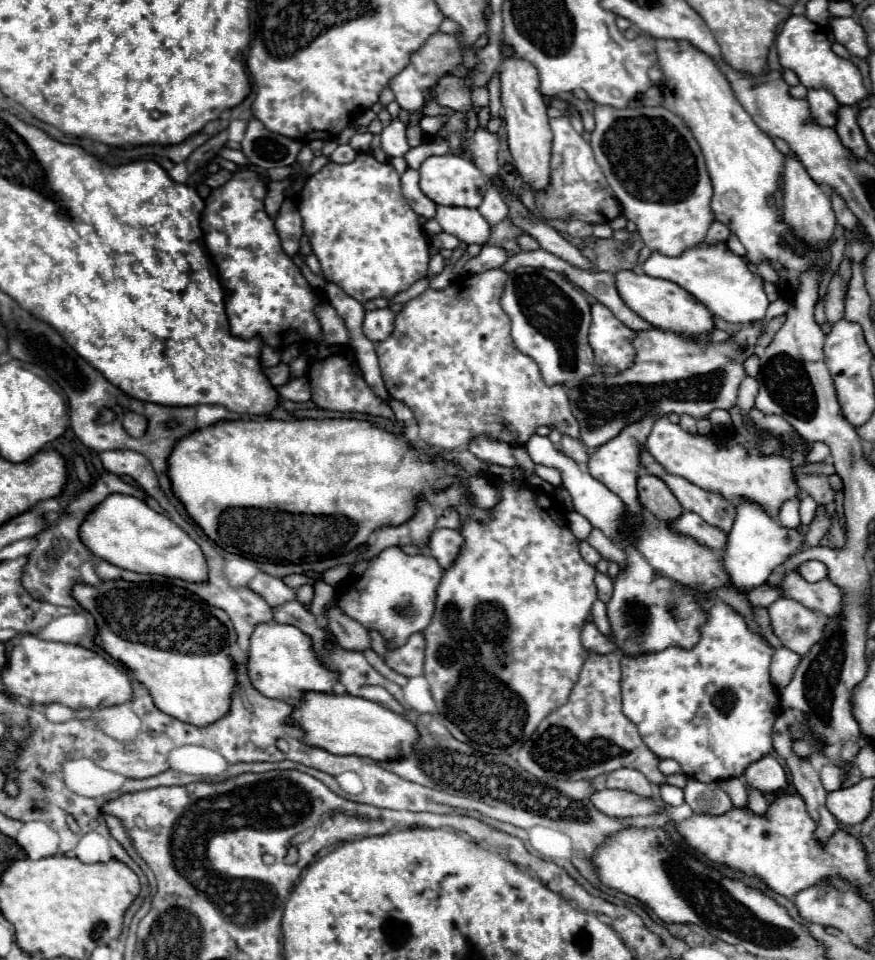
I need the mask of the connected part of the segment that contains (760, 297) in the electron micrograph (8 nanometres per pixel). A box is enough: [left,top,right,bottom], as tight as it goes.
[641,243,769,325]

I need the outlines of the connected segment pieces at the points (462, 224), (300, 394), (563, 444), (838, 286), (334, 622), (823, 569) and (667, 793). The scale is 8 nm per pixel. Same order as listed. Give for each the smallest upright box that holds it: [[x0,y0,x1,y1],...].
[[435,205,491,243],[275,377,311,401],[557,435,589,465],[825,271,847,325],[325,605,371,651],[797,561,827,583],[661,785,683,805]]

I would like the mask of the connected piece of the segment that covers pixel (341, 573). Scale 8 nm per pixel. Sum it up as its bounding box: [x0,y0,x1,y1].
[323,565,353,587]

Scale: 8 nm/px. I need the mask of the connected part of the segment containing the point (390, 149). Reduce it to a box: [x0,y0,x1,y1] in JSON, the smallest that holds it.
[381,119,409,157]

